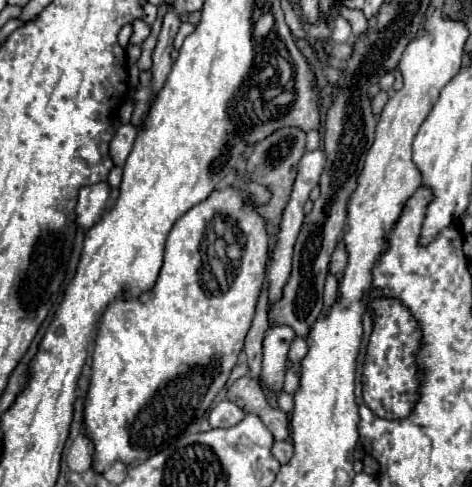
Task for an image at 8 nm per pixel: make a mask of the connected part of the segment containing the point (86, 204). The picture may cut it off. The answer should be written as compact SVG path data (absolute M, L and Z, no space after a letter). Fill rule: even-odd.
M97 182L91 186L83 186L79 190L75 214L77 214L77 224L83 230L89 230L91 224L95 224L95 220L99 220L99 212L103 212L103 208L107 208L107 198L109 198L107 182Z

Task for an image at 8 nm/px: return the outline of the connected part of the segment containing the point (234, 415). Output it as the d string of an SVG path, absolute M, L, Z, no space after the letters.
M221 400L217 406L211 408L209 424L211 428L229 428L235 426L239 420L243 420L243 416L245 412L237 404L231 404L229 400Z

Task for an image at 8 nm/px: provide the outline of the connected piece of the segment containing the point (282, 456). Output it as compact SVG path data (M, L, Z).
M281 440L281 442L273 442L273 448L271 448L271 454L281 462L281 464L287 464L287 460L291 460L291 440Z

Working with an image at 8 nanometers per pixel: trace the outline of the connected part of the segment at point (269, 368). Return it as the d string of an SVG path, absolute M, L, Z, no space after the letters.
M269 328L263 340L261 378L273 392L279 392L283 388L285 360L293 338L295 338L295 332L291 332L291 328Z

